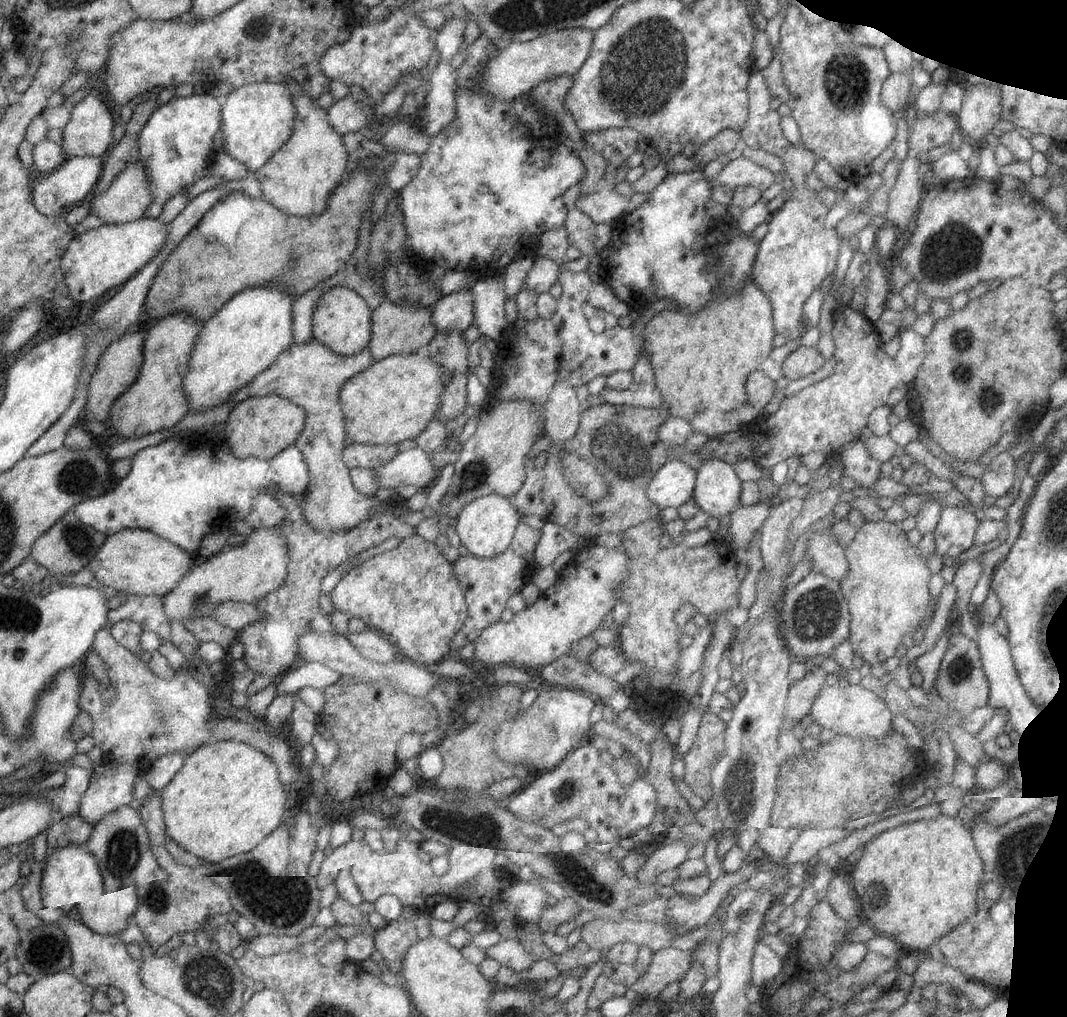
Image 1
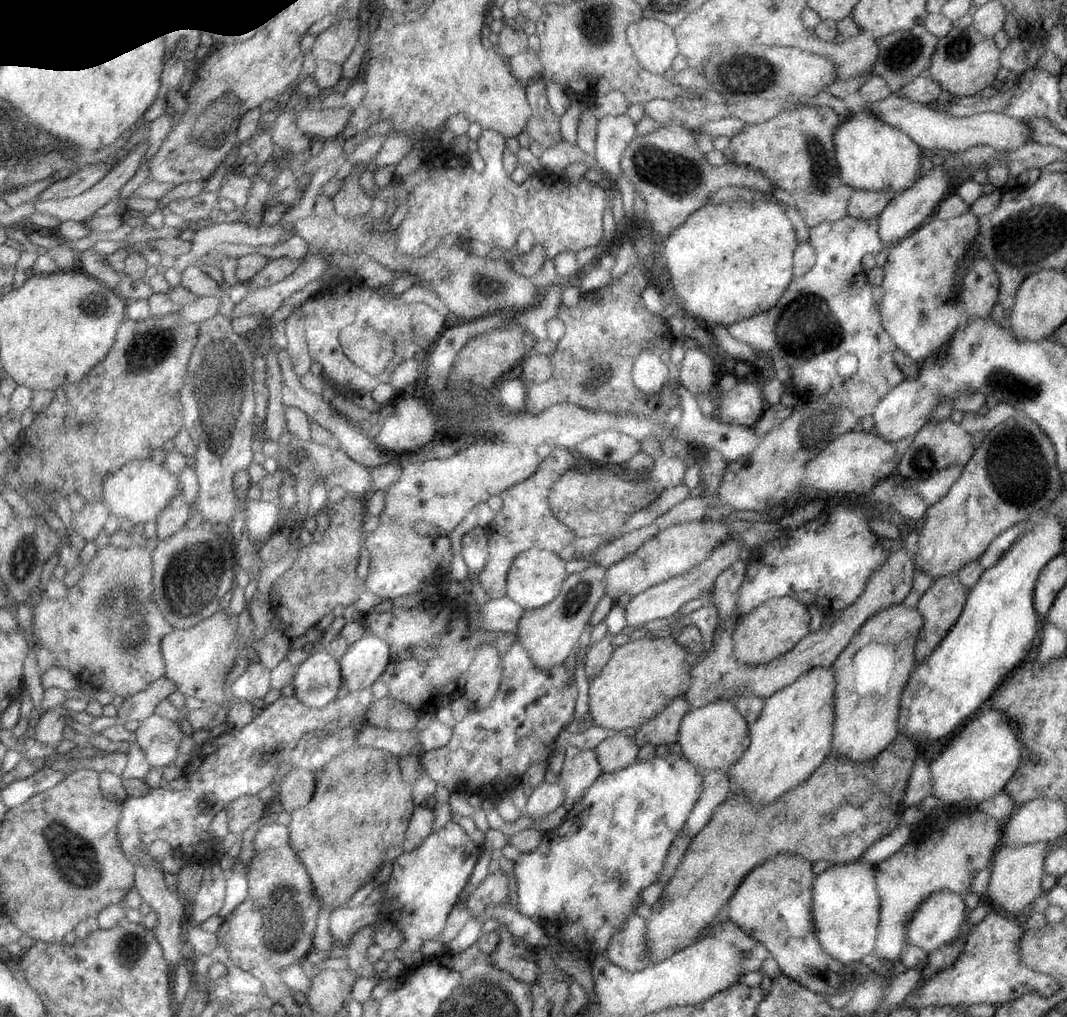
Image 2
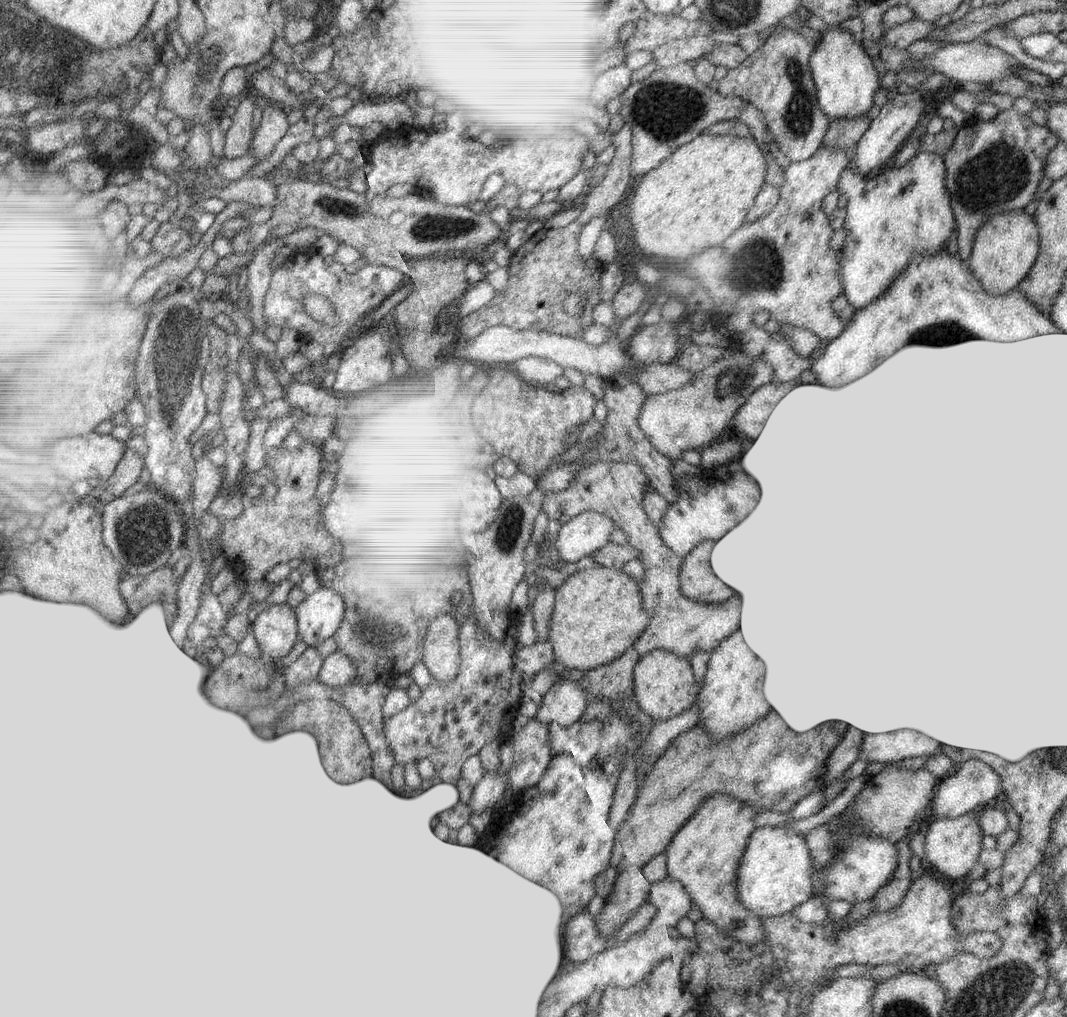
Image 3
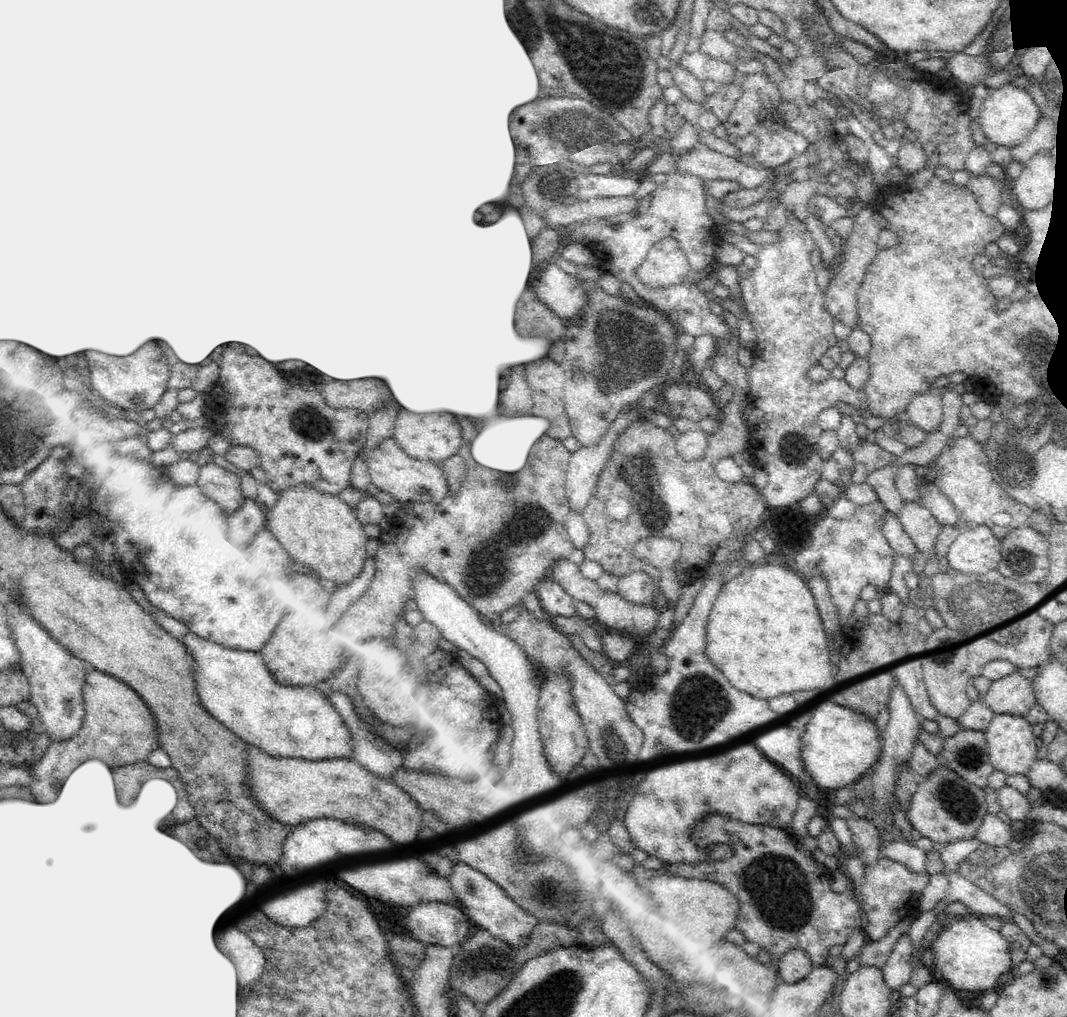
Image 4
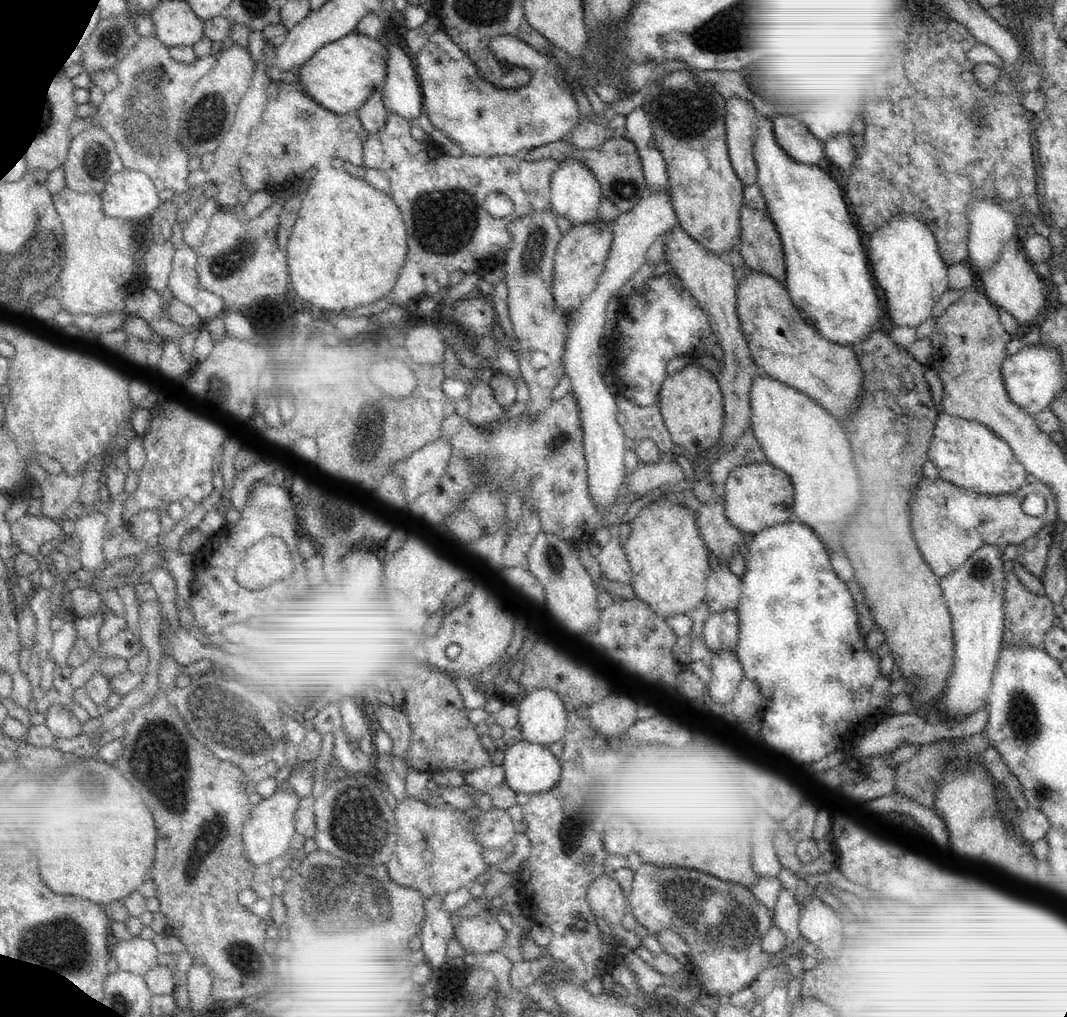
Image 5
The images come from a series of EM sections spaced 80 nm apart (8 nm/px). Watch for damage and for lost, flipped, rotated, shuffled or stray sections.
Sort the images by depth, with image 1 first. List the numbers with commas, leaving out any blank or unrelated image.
1, 3, 2, 5, 4

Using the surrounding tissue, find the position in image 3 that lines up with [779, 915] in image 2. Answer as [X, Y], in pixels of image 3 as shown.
[710, 869]

